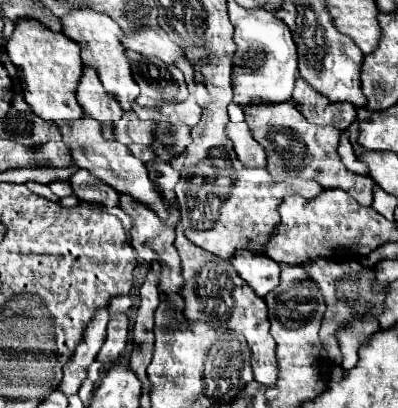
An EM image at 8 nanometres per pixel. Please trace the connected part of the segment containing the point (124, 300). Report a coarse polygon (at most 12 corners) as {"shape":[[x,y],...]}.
{"shape":[[115,297],[109,303],[109,315],[127,313],[129,297]]}

